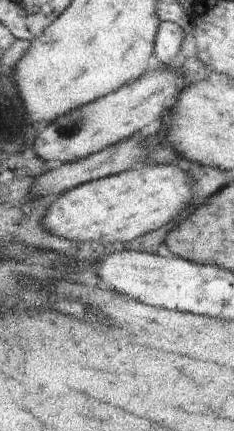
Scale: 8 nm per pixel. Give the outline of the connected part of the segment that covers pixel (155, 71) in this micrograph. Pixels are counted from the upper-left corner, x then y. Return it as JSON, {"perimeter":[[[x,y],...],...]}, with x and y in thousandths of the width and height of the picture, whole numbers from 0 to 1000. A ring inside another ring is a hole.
{"perimeter":[[[658,144],[645,160],[598,183],[577,183],[504,211],[235,276],[188,295],[188,304],[162,306],[128,341],[192,374],[235,371],[295,381],[410,360],[457,339],[556,323],[577,306],[654,288],[709,262],[718,251],[731,251],[765,213],[739,186],[752,167],[778,174],[799,195],[816,188],[821,176],[803,169],[739,155],[714,160],[709,153],[722,151]]]}

